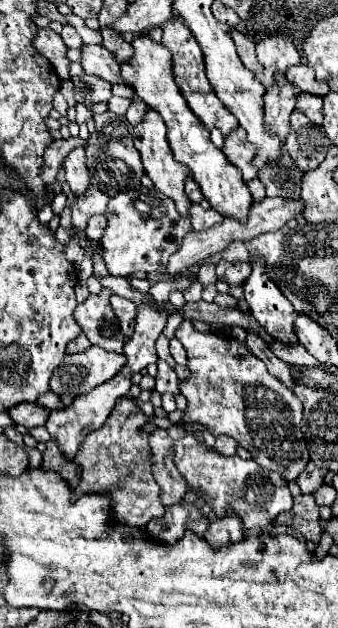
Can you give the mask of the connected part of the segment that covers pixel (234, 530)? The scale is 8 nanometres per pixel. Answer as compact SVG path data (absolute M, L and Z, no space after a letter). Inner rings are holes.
M227 513L223 521L215 521L209 525L205 537L203 537L213 549L221 549L231 543L243 541L243 525L239 525L239 517L235 513Z

